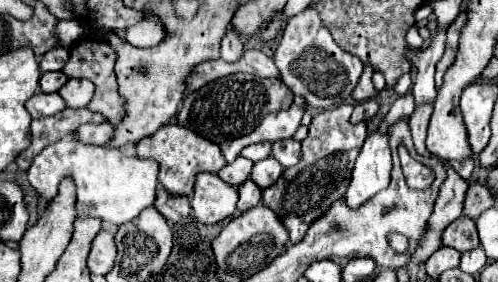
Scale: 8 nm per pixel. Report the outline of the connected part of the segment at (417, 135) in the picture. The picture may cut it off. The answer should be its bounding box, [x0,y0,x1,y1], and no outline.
[408,105,436,157]

